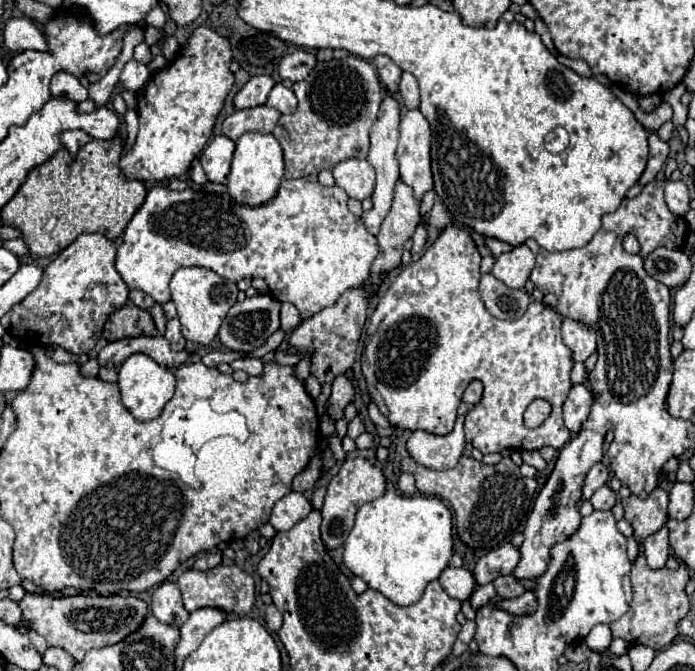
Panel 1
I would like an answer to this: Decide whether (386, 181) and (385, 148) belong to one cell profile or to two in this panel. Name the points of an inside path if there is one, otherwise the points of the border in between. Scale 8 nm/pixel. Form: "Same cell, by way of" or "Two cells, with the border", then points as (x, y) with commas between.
Same cell, by way of (388, 165)

